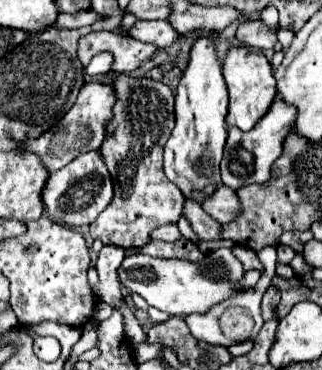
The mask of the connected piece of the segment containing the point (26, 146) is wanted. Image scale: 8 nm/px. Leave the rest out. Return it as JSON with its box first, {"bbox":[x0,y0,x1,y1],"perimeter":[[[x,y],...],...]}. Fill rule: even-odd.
{"bbox":[18,83,114,171],"perimeter":[[[84,83],[76,103],[70,107],[70,111],[48,131],[44,131],[40,137],[26,139],[18,147],[22,147],[22,153],[36,153],[42,163],[46,163],[46,171],[58,171],[66,163],[70,163],[80,151],[94,151],[100,149],[104,141],[104,127],[106,121],[112,115],[112,105],[114,105],[114,91],[106,83]]]}

